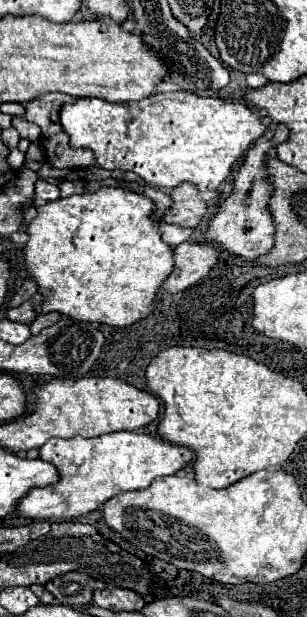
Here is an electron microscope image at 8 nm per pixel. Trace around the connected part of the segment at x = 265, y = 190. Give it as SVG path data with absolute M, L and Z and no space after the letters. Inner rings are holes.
M279 124L275 130L275 136L271 140L263 140L257 146L253 146L247 152L245 162L239 168L239 174L235 176L235 186L231 196L221 204L219 212L215 214L215 218L211 220L211 226L207 230L207 236L213 244L219 244L221 248L243 256L247 260L257 260L259 256L267 254L273 246L273 238L275 238L275 226L273 226L273 218L269 212L269 198L273 194L273 184L269 182L269 172L265 168L269 150L273 150L275 146L279 146L281 142L285 142L289 138L289 130Z

